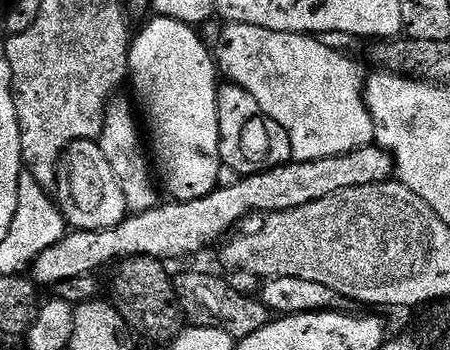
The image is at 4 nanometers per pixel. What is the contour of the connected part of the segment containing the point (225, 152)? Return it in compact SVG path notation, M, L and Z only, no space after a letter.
M230 82L219 89L217 98L217 118L219 119L219 159L224 169L232 168L240 177L252 176L282 164L291 163L291 143L289 134L273 118L262 116L257 106L257 98L241 86Z

